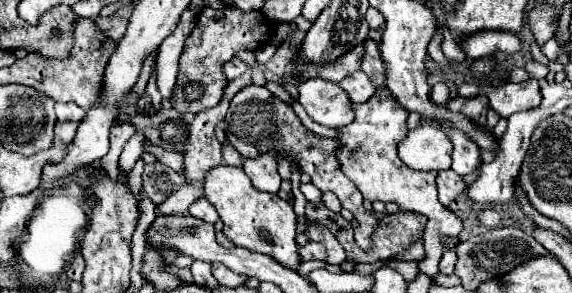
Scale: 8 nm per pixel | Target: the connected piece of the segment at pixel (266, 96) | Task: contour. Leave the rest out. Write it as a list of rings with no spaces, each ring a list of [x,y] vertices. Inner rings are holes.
[[[249,85],[233,97],[227,117],[225,117],[225,135],[227,135],[227,141],[239,151],[241,157],[255,159],[263,153],[275,151],[277,157],[295,159],[299,171],[307,173],[311,177],[311,183],[317,189],[333,191],[339,197],[343,209],[349,209],[353,213],[353,217],[359,221],[359,227],[355,229],[357,245],[363,247],[363,251],[369,251],[373,247],[371,235],[377,229],[379,219],[375,217],[373,211],[367,211],[363,207],[363,195],[357,191],[355,183],[343,175],[341,165],[335,157],[335,153],[339,149],[337,139],[319,137],[313,131],[309,131],[287,103],[283,103],[271,91],[267,91],[265,87],[259,87],[259,85]]]

